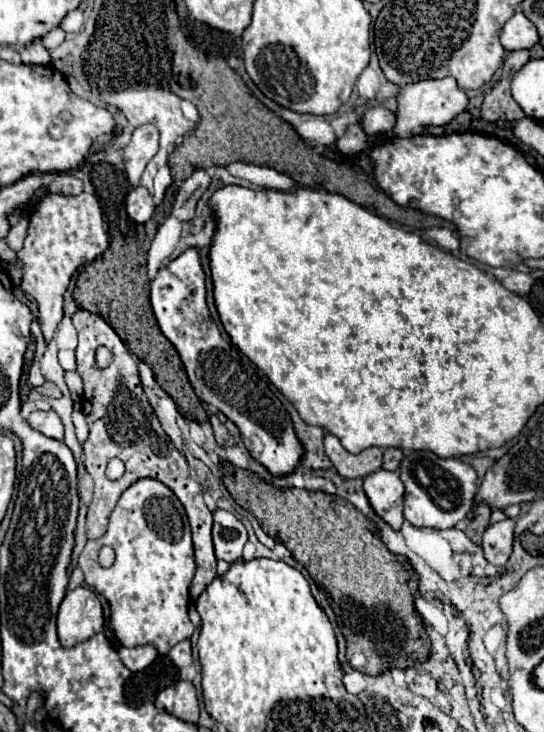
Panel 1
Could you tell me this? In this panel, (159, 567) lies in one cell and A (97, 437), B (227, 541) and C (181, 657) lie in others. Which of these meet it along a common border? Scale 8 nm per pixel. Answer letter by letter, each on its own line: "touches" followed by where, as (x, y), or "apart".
A: touches (164, 485)
B: apart
C: touches (175, 645)

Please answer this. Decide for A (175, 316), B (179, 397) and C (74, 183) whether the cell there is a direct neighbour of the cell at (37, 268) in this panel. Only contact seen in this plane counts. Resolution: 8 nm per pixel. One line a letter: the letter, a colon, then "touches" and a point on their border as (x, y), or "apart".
A: apart
B: touches (98, 256)
C: touches (62, 194)

